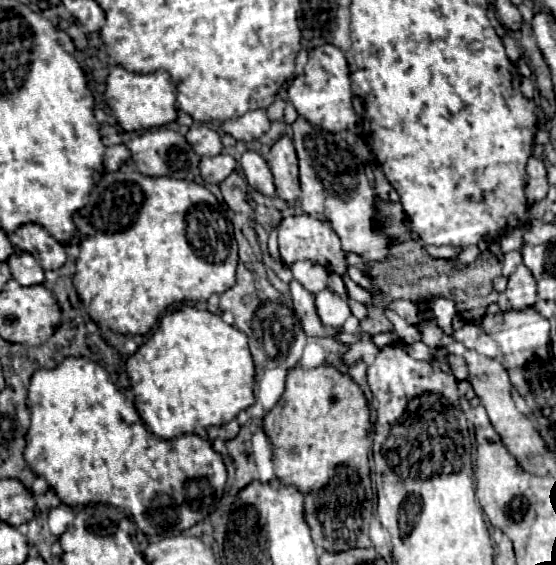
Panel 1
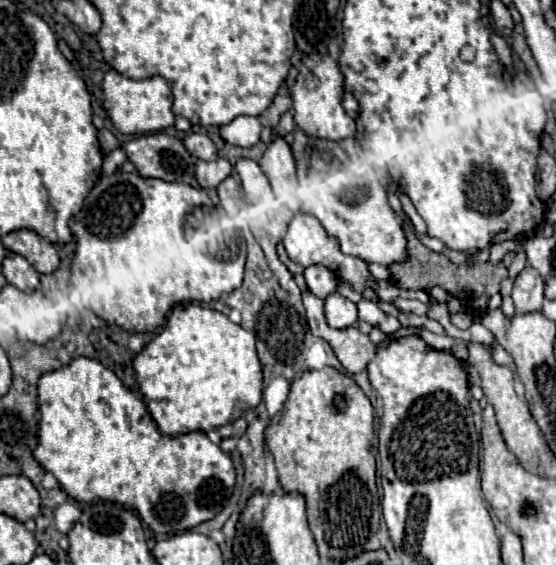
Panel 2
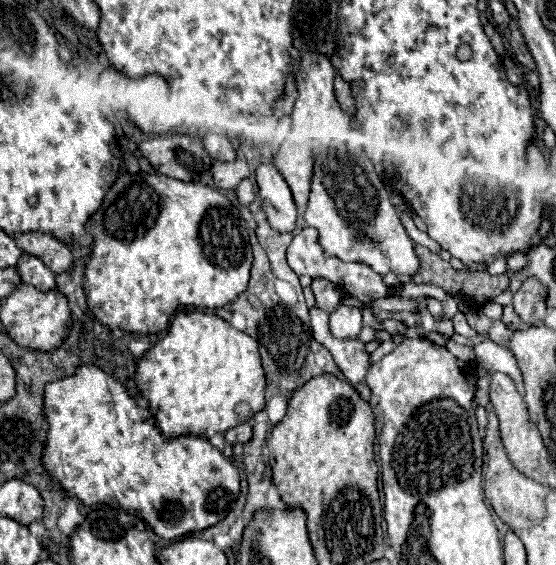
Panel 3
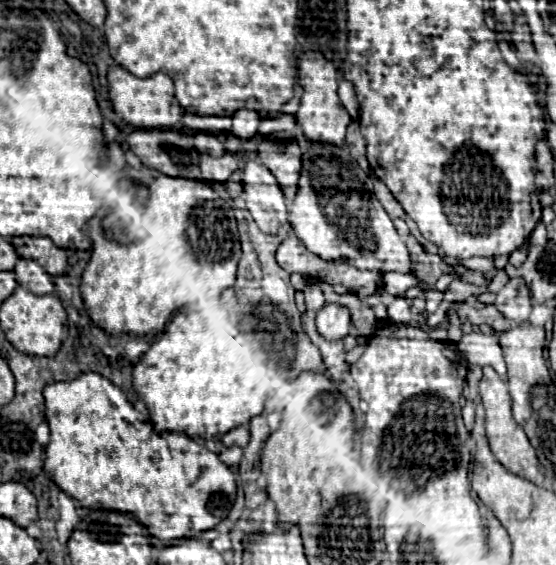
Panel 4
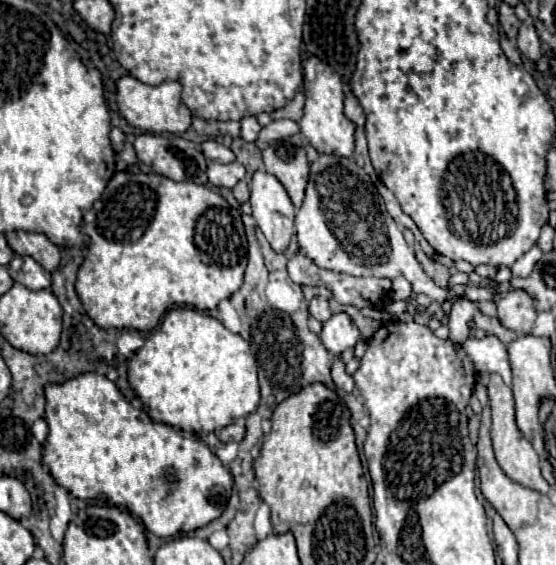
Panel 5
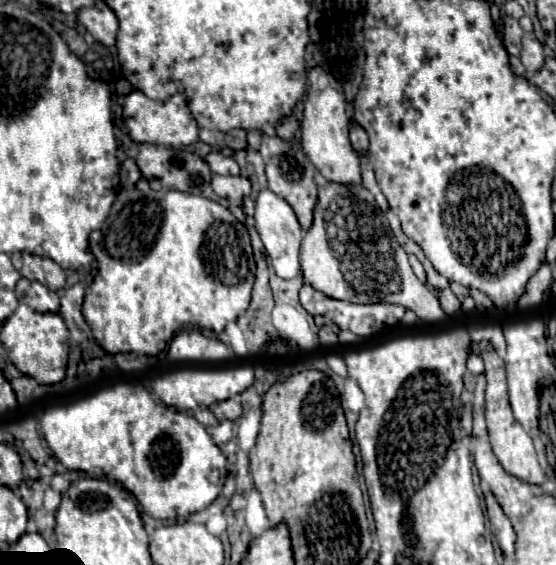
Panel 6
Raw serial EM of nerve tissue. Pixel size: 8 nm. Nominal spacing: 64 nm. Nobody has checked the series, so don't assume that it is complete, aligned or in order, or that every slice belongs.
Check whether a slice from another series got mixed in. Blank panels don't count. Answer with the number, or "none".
none

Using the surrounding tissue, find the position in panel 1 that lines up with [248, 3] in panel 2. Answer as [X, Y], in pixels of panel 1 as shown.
[254, 1]

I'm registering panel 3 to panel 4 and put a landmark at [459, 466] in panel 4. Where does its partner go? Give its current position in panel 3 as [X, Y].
[473, 473]

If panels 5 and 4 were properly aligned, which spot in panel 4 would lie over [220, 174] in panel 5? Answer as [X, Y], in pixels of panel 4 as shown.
[215, 169]

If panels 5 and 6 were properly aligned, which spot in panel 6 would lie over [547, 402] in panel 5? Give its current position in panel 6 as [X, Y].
[540, 375]

